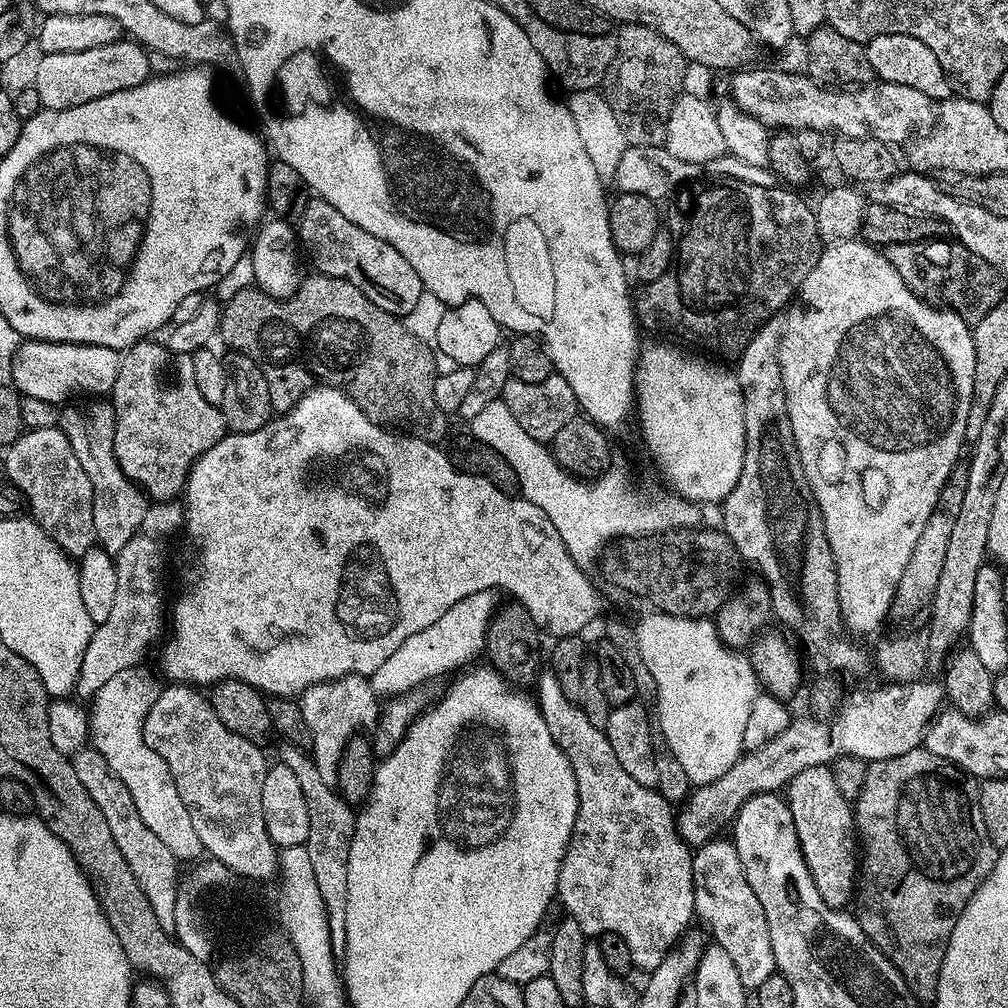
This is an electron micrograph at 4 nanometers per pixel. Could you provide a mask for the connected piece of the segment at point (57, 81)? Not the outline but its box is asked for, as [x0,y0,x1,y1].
[34,38,150,108]

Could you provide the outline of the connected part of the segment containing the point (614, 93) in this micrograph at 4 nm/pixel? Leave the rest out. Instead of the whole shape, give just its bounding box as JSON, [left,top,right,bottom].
[606,24,689,148]

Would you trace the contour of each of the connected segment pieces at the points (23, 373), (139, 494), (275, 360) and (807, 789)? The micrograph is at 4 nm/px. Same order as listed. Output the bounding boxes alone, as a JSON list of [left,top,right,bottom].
[[11,340,121,404],[58,400,148,554],[219,275,450,445],[786,764,858,908]]

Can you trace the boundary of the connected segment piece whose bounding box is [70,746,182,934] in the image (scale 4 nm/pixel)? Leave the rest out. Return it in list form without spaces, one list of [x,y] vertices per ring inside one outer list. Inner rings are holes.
[[[91,746],[79,748],[71,757],[74,774],[78,774],[78,782],[86,786],[86,794],[94,798],[98,810],[106,817],[110,826],[110,834],[114,834],[114,842],[118,842],[118,850],[122,850],[122,858],[126,858],[126,866],[130,866],[130,874],[134,874],[138,886],[142,886],[142,894],[150,902],[150,910],[154,910],[154,918],[158,918],[158,926],[169,934],[175,933],[174,902],[176,889],[182,872],[179,872],[178,861],[170,846],[166,846],[155,834],[146,827],[146,822],[138,818],[138,810],[134,810],[134,798],[130,798],[130,790],[122,786],[122,782],[106,766],[106,758],[98,754],[98,750]]]

